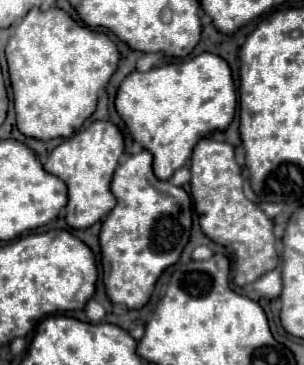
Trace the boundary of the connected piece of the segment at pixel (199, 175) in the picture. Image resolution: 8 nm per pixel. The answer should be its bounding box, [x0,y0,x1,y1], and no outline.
[190,139,278,287]

